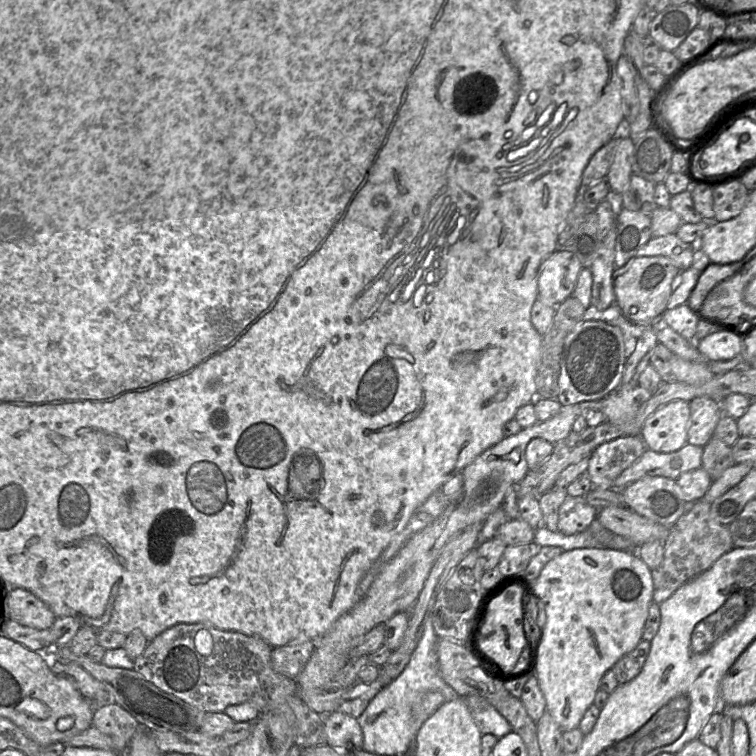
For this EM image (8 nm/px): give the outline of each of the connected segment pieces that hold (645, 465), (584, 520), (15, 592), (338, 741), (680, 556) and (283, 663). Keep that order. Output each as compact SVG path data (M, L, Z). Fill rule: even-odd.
M688 443L670 453L646 449L615 479L612 489L623 489L643 477L662 476L676 480L682 473L701 467L702 452L703 447Z
M567 496L559 508L558 531L564 535L583 532L597 518L598 511L582 496Z
M9 588L4 591L1 611L4 619L16 621L37 630L50 629L56 616L50 608L30 591Z
M334 711L324 716L325 744L337 750L361 750L363 731L357 718Z
M700 499L692 504L692 508L683 513L672 526L663 541L663 560L659 566L651 570L653 581L653 601L657 604L668 599L680 586L707 570L718 558L734 548L729 527L716 522L711 515L711 503Z
M298 640L271 652L273 669L286 677L296 678L316 647L314 640Z

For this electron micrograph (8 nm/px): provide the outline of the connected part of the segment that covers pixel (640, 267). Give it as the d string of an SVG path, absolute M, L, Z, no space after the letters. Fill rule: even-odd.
M665 256L637 257L627 271L613 281L614 304L637 327L655 324L666 310L672 293L672 281L681 271Z

